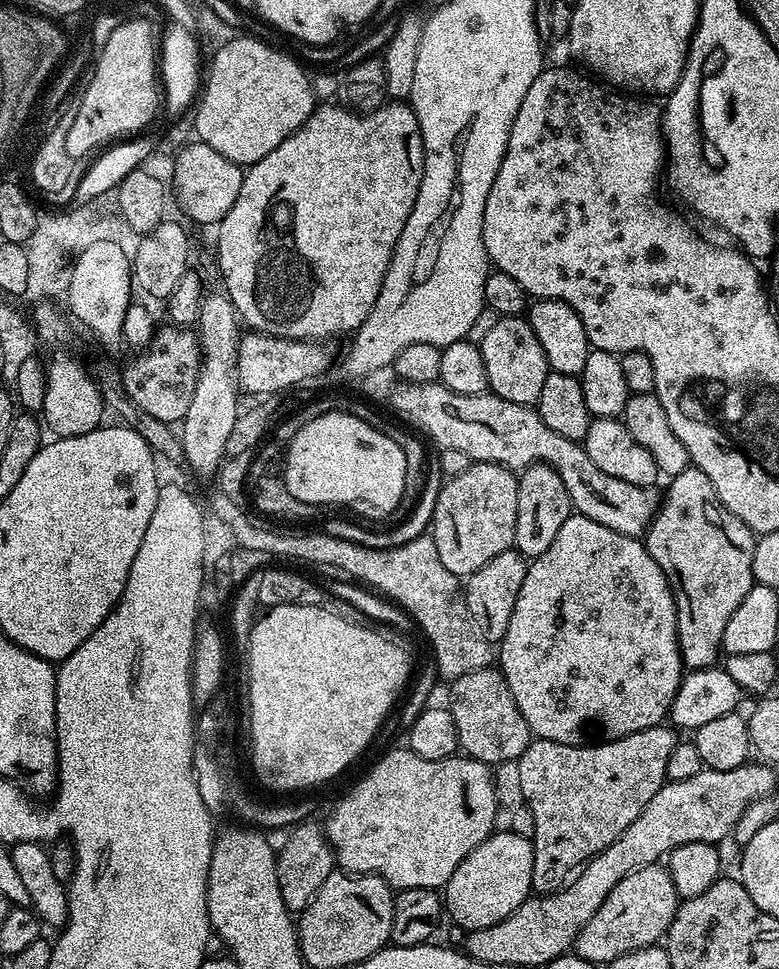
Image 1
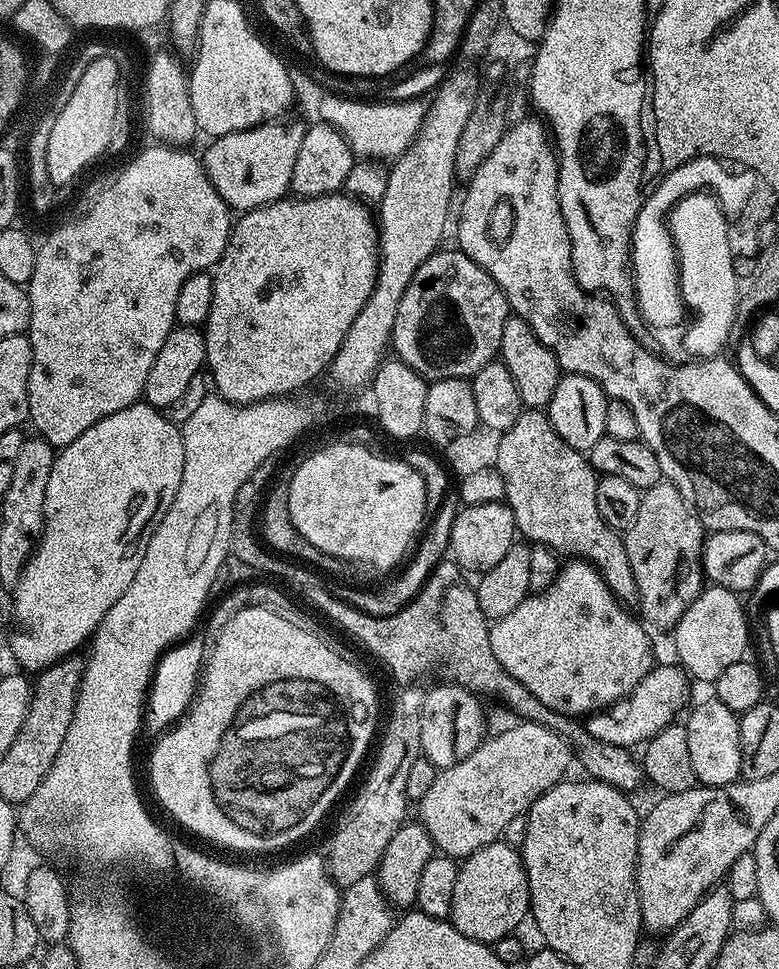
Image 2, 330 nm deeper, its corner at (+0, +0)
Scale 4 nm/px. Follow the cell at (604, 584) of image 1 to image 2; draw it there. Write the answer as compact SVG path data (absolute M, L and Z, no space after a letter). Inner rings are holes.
M572 558L561 567L560 573L556 575L556 580L549 588L541 592L532 592L522 602L518 602L518 606L515 610L510 610L510 614L506 614L506 618L495 621L489 627L490 646L494 650L494 658L498 658L498 662L506 670L506 674L510 674L519 684L526 686L526 690L530 690L530 694L534 694L534 698L538 698L538 702L542 702L542 706L560 712L564 716L587 718L593 712L600 712L604 708L609 708L614 702L626 698L632 693L634 686L638 686L642 682L642 678L646 678L646 674L654 667L652 644L648 641L647 634L644 633L645 625L635 615L632 617L628 612L631 611L617 600L616 595L610 590L610 586L606 586L602 574L593 564Z

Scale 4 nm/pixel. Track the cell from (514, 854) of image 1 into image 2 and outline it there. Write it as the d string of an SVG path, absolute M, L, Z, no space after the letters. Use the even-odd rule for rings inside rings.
M503 842L488 844L460 864L458 883L454 885L454 906L450 922L466 938L474 938L489 946L495 945L503 936L513 935L517 931L516 927L523 922L524 916L526 920L529 912L528 879L524 873L524 861L513 845Z

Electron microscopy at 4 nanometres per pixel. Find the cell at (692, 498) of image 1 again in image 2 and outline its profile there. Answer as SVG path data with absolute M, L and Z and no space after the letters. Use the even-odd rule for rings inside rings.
M661 482L643 489L638 519L623 537L626 558L630 558L634 582L638 582L639 615L656 628L675 629L682 614L706 584L702 563L706 529L699 516L674 485Z

